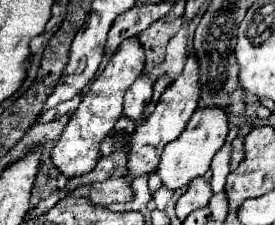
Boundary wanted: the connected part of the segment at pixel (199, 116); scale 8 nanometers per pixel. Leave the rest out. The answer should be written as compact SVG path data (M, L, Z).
M198 106L190 118L186 130L182 132L182 136L172 140L172 144L166 144L166 148L162 152L160 166L158 166L158 176L162 178L162 184L168 190L178 190L178 188L188 186L194 178L204 176L210 168L212 156L224 146L226 134L228 134L228 114L222 112L222 108Z

